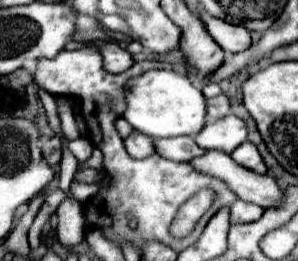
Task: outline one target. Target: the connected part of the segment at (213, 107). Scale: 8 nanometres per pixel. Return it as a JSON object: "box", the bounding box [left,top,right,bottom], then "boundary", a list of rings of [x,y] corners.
{"box":[207,94,229,120],"boundary":[[[225,94],[207,98],[207,120],[217,120],[229,114],[229,100]]]}

